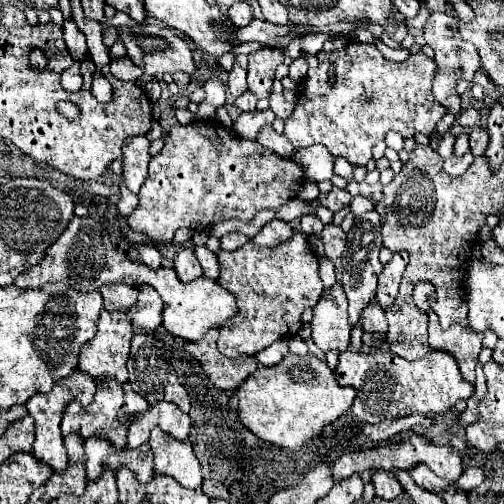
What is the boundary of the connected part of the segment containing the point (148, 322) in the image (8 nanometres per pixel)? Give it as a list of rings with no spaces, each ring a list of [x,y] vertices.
[[[142,285],[138,288],[137,304],[131,310],[131,322],[143,330],[153,330],[163,320],[163,300],[152,287]]]

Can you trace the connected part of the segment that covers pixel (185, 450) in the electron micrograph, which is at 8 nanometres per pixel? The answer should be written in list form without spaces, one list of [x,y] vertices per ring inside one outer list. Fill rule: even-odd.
[[[155,426],[151,430],[151,438],[149,438],[151,450],[155,454],[155,472],[163,472],[173,476],[177,482],[181,482],[181,486],[187,488],[199,488],[203,476],[193,472],[197,470],[197,456],[193,452],[191,442],[179,442],[177,438],[165,434],[159,426]]]

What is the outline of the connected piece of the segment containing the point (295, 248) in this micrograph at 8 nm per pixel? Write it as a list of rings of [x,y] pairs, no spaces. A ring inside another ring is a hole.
[[[293,234],[275,248],[259,248],[249,240],[239,250],[221,250],[217,256],[221,266],[217,282],[235,296],[239,306],[235,320],[219,328],[221,336],[217,346],[223,356],[235,358],[239,354],[257,354],[271,342],[297,334],[303,310],[313,308],[315,302],[319,302],[319,294],[323,294],[319,260],[303,234]]]

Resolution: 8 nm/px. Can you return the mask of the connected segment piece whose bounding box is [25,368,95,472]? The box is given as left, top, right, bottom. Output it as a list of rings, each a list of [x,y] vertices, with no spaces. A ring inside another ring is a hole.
[[[75,368],[69,376],[61,378],[55,382],[55,386],[47,392],[47,394],[35,394],[27,404],[27,412],[33,416],[35,420],[35,444],[33,444],[33,454],[43,460],[45,464],[49,464],[55,472],[63,472],[67,468],[67,452],[65,452],[65,444],[63,444],[63,434],[61,434],[61,414],[65,410],[65,406],[71,400],[79,400],[79,402],[91,402],[95,394],[95,378],[91,378],[89,374],[81,372],[79,368]]]

